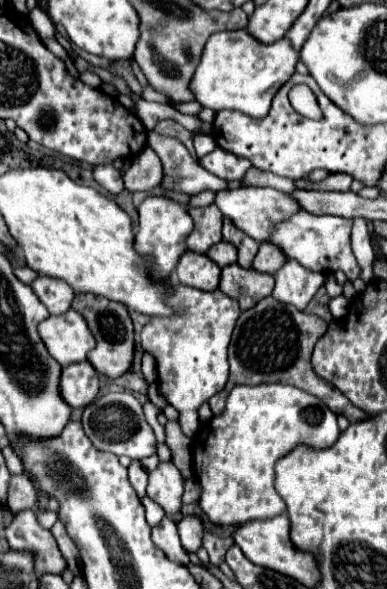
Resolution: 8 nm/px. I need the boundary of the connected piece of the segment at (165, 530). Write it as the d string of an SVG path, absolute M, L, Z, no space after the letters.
M164 516L162 522L152 528L152 540L168 556L168 560L184 566L190 562L188 552L180 544L180 538L176 532L176 520L172 516Z

